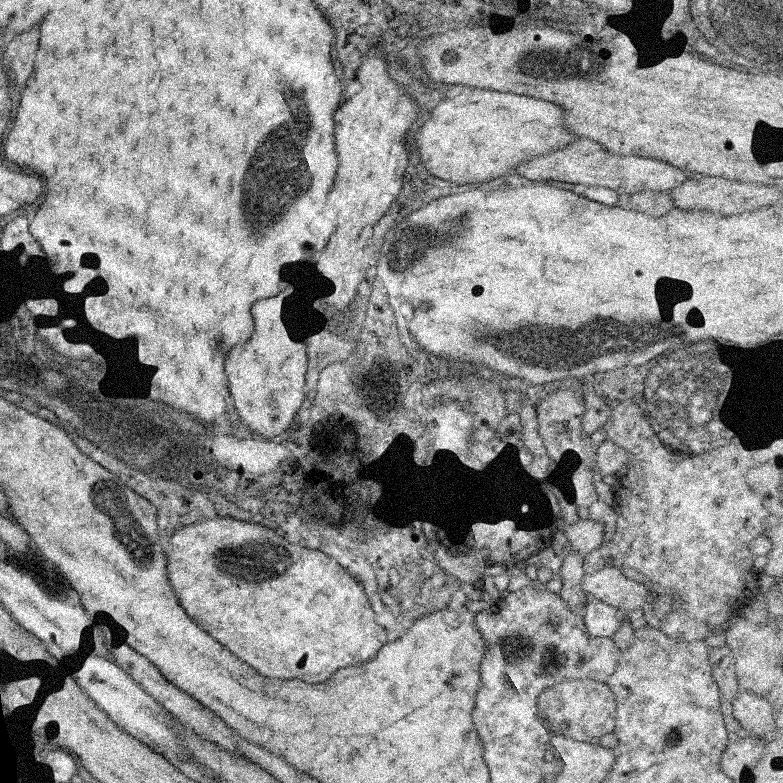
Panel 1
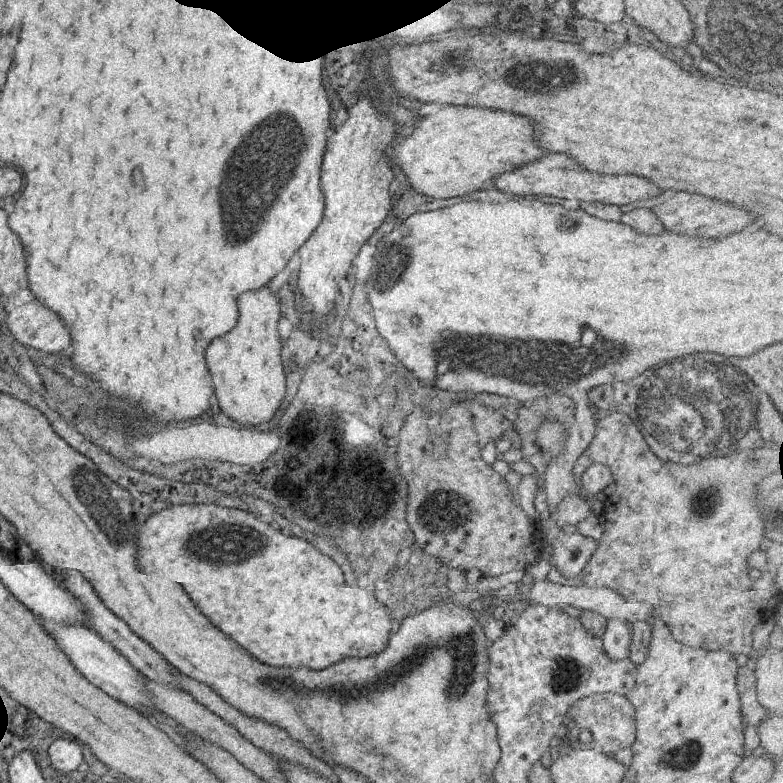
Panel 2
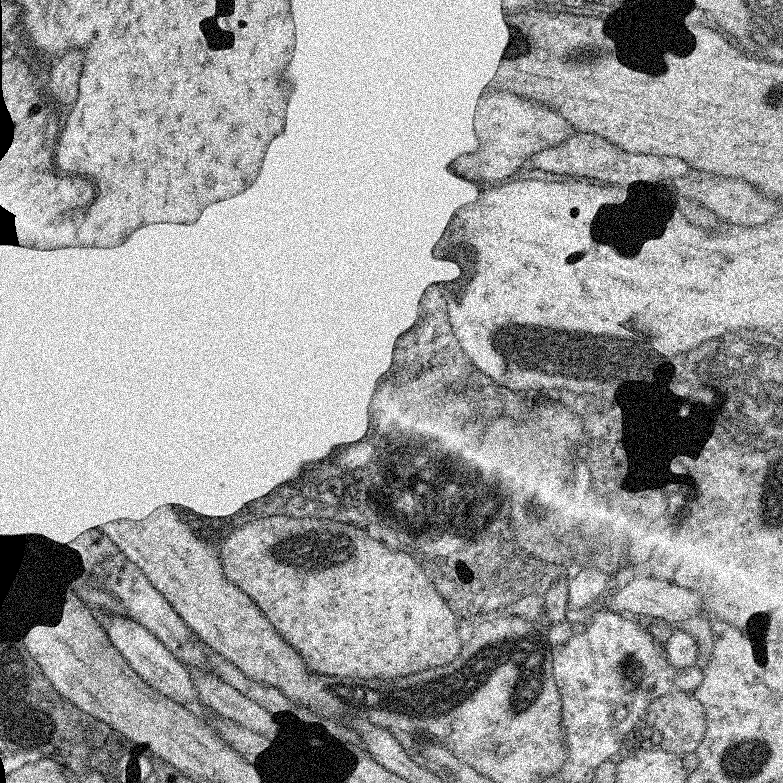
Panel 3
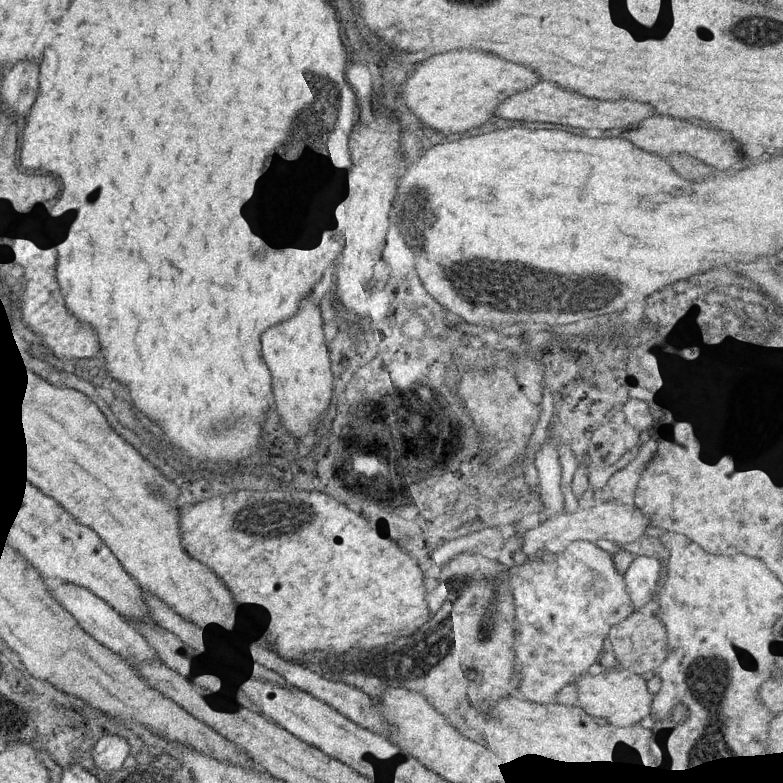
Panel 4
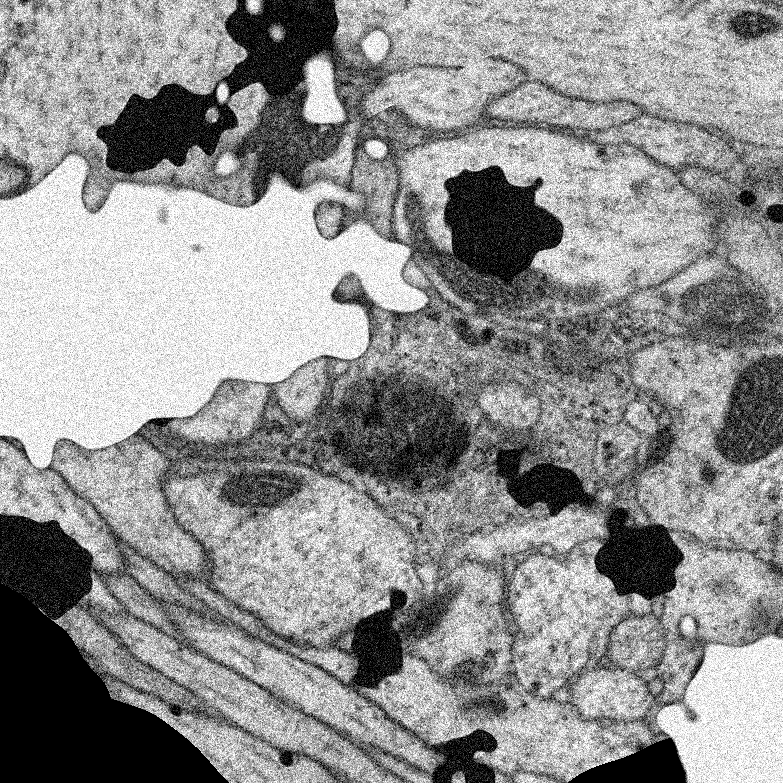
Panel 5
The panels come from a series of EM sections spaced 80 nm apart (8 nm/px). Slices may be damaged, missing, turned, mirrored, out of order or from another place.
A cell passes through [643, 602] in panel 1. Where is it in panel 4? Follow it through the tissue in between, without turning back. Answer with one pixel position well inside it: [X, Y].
[613, 521]

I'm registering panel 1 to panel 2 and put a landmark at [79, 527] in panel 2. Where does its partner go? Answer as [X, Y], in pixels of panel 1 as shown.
[99, 541]

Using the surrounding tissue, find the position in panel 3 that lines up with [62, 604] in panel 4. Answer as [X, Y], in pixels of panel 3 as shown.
[91, 620]

